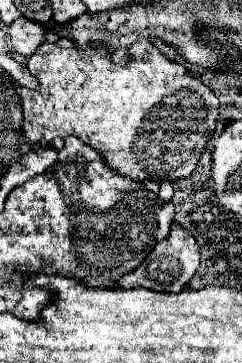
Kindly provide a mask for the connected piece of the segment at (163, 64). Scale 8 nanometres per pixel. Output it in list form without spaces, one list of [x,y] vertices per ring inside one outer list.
[[[146,39],[130,47],[124,65],[114,65],[114,59],[110,59],[110,55],[102,55],[98,47],[64,49],[56,43],[46,43],[34,53],[34,57],[28,59],[28,69],[38,79],[40,89],[20,91],[20,103],[26,115],[22,125],[24,137],[30,143],[52,143],[54,137],[64,139],[68,135],[76,135],[84,143],[98,149],[114,171],[120,175],[130,175],[136,181],[162,183],[188,177],[216,131],[218,97],[214,91],[204,85],[194,69],[164,57]]]

